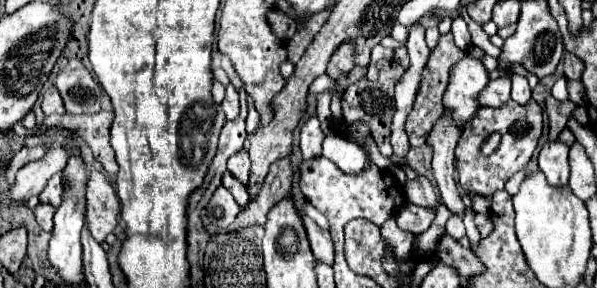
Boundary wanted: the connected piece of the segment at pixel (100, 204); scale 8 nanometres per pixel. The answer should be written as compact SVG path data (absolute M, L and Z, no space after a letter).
M92 171L86 189L86 219L90 223L90 233L102 245L106 235L116 229L120 201L114 187L104 179L102 173Z

